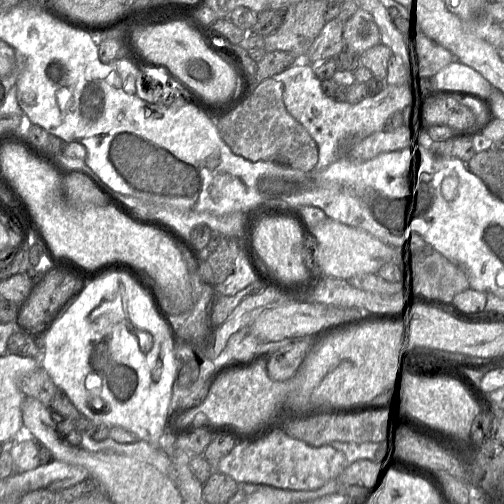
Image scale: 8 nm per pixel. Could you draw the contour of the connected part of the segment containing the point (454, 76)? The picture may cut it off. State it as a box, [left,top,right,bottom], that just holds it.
[436,62,494,98]

